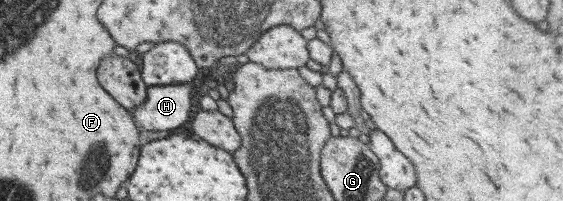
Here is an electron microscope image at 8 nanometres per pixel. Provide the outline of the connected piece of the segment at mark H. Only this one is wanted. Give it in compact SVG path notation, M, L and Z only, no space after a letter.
M193 81L188 84L168 84L147 87L143 104L132 109L132 118L142 130L162 132L173 130L190 120L190 93Z

